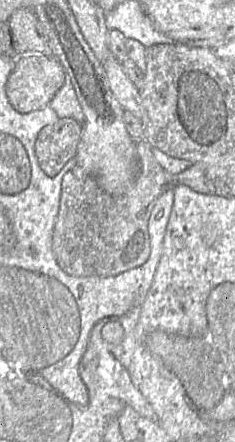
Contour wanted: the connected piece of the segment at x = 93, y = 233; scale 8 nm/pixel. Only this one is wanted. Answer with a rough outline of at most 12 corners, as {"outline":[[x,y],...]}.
{"outline":[[146,140],[122,195],[79,165],[52,234],[72,276],[115,276],[150,254],[148,220],[179,185],[212,193],[203,164],[170,174]]}

